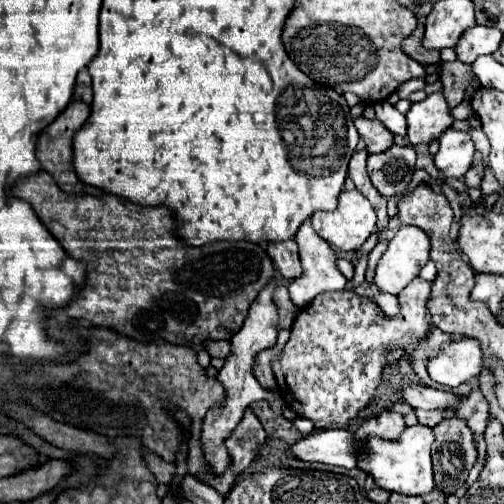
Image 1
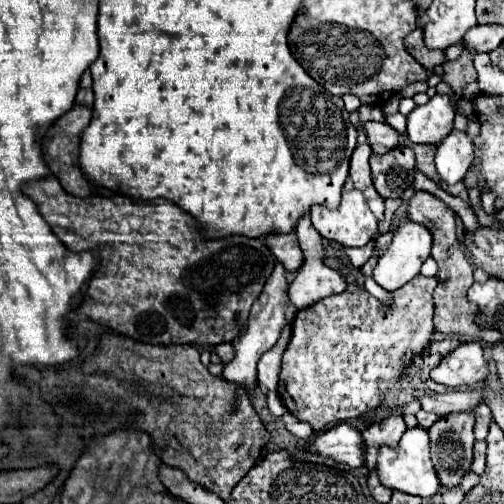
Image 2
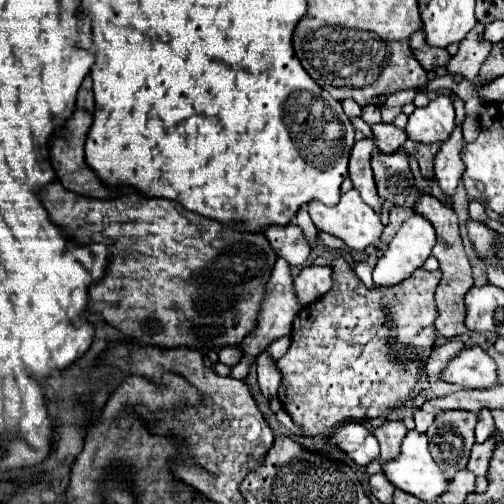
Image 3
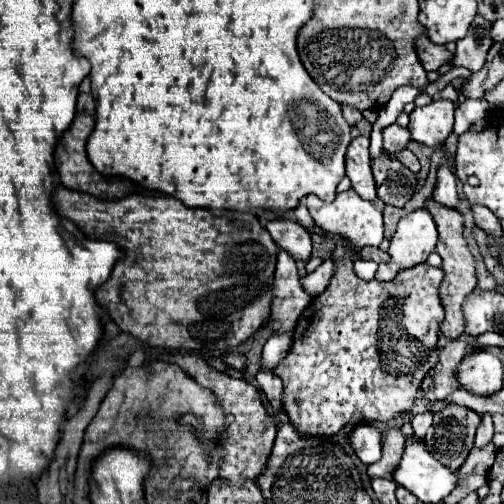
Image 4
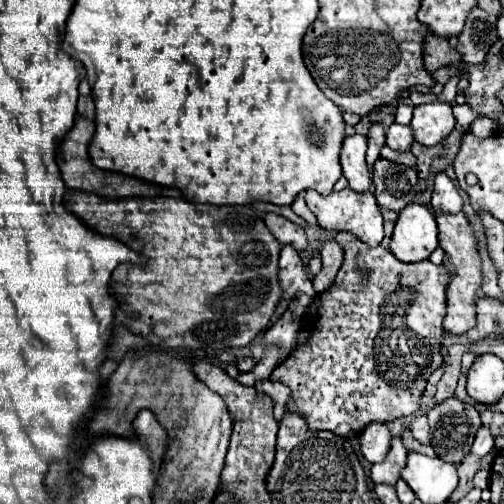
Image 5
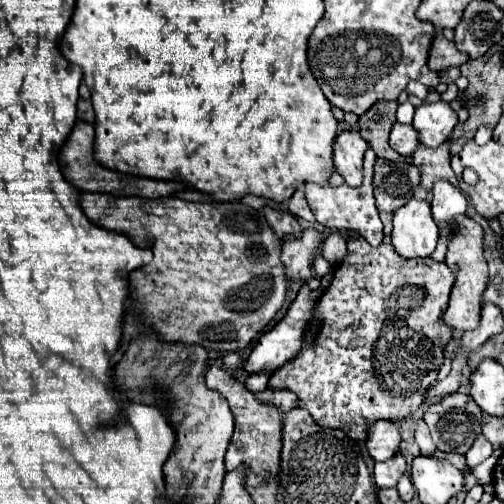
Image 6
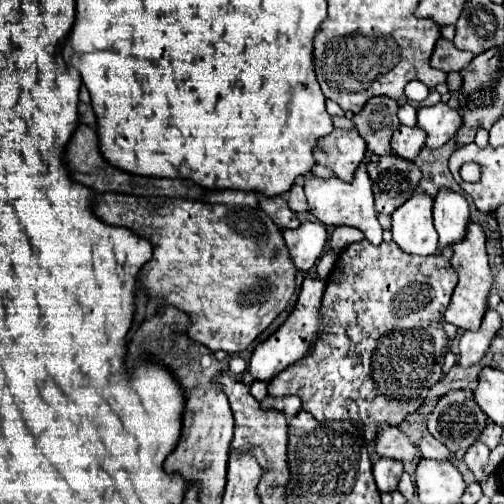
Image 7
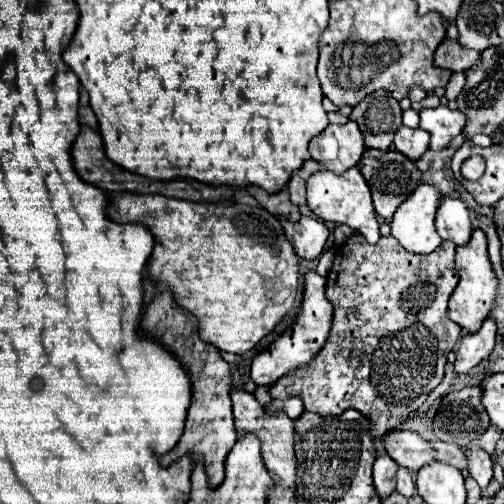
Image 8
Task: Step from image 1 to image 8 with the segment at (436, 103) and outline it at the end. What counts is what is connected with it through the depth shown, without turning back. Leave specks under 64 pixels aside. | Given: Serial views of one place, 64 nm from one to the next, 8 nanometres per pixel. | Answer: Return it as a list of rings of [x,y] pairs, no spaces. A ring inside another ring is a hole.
[[[436,106],[420,110],[420,128],[430,134],[430,148],[442,150],[454,136],[464,128],[466,116],[460,110],[450,110],[448,106]]]

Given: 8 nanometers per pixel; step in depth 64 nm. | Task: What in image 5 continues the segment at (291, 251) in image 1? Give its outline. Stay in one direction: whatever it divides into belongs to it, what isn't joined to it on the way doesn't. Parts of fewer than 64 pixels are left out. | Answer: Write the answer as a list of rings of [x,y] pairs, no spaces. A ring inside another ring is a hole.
[[[268,214],[266,224],[268,224],[268,230],[276,236],[276,240],[280,240],[280,244],[288,244],[288,246],[296,248],[298,252],[306,252],[308,236],[302,226],[296,226],[294,222],[290,222],[282,216],[276,216],[276,214]]]

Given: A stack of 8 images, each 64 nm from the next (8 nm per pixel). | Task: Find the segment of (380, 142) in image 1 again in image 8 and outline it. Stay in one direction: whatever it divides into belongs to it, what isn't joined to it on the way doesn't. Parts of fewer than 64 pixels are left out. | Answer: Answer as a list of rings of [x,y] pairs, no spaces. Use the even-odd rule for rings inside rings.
[[[400,126],[398,132],[394,134],[394,148],[408,156],[410,160],[418,160],[428,150],[428,142],[430,142],[428,132],[420,128],[412,130],[408,126]]]

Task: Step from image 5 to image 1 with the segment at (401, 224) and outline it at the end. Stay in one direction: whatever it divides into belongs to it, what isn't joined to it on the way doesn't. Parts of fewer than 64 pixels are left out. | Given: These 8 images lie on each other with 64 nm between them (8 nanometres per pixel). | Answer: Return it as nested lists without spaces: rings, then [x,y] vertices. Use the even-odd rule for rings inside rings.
[[[402,226],[382,254],[374,284],[380,292],[400,294],[428,262],[430,240],[416,226]]]

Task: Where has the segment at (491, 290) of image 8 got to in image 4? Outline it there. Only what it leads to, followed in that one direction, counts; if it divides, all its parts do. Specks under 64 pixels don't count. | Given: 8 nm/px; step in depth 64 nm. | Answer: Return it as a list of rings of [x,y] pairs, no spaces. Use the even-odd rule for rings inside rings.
[[[432,198],[426,200],[424,204],[424,210],[428,210],[438,226],[438,244],[436,244],[436,252],[440,254],[442,258],[442,270],[446,272],[444,274],[444,280],[438,288],[440,292],[440,300],[442,300],[442,306],[444,306],[444,320],[440,322],[440,332],[446,336],[446,338],[458,338],[460,334],[464,334],[464,312],[462,312],[462,302],[464,298],[476,288],[476,268],[474,268],[474,258],[468,250],[468,244],[466,244],[466,238],[464,238],[464,218],[460,212],[456,212],[454,208],[444,208],[442,204],[436,204]]]

